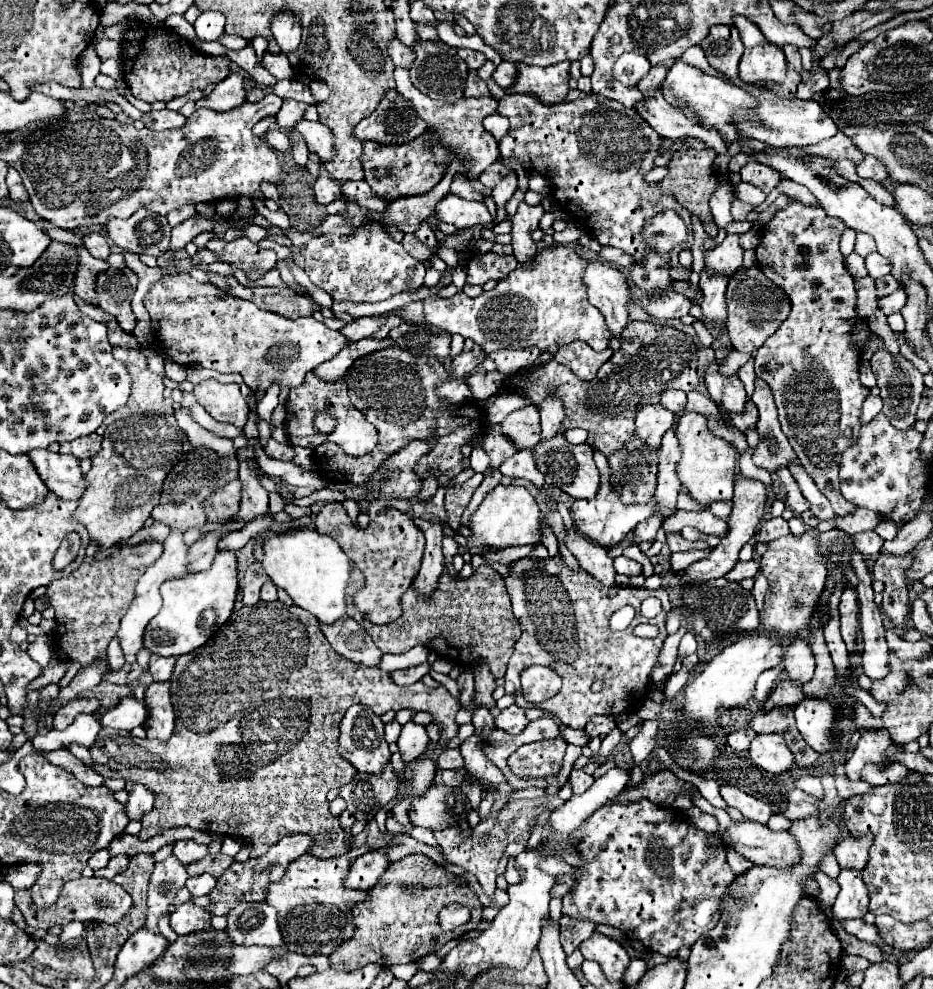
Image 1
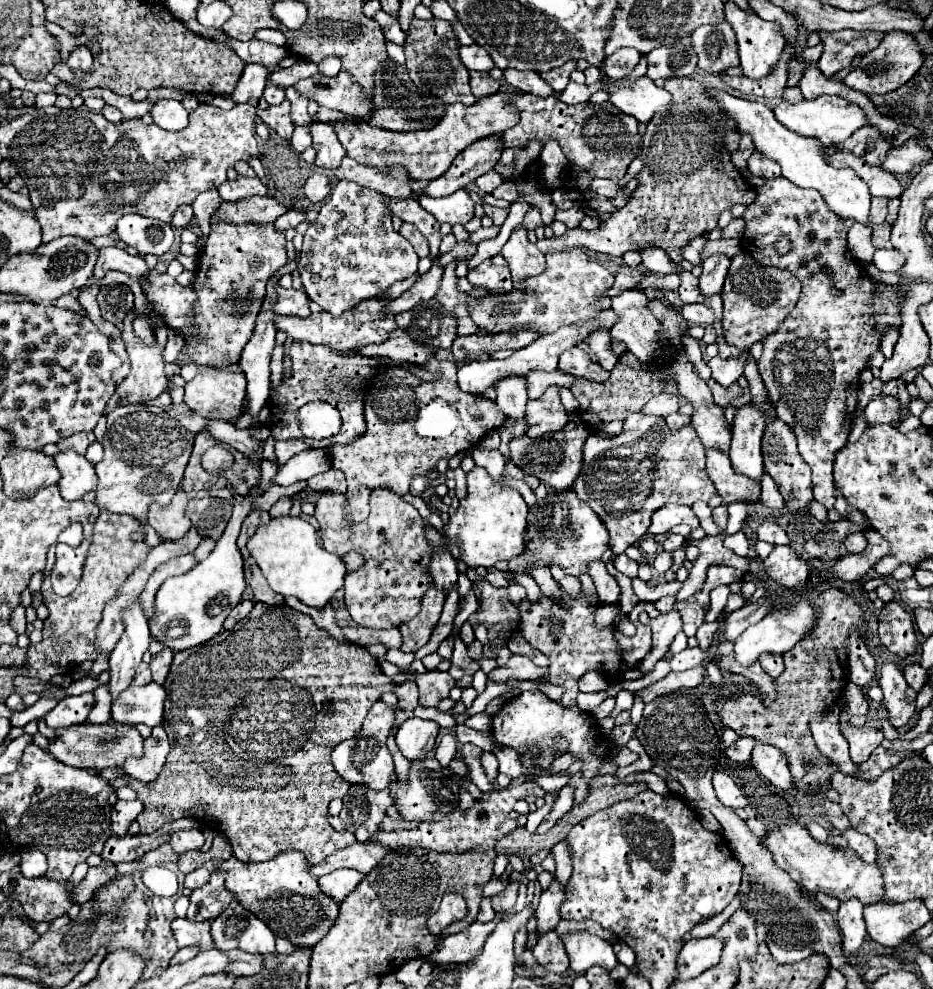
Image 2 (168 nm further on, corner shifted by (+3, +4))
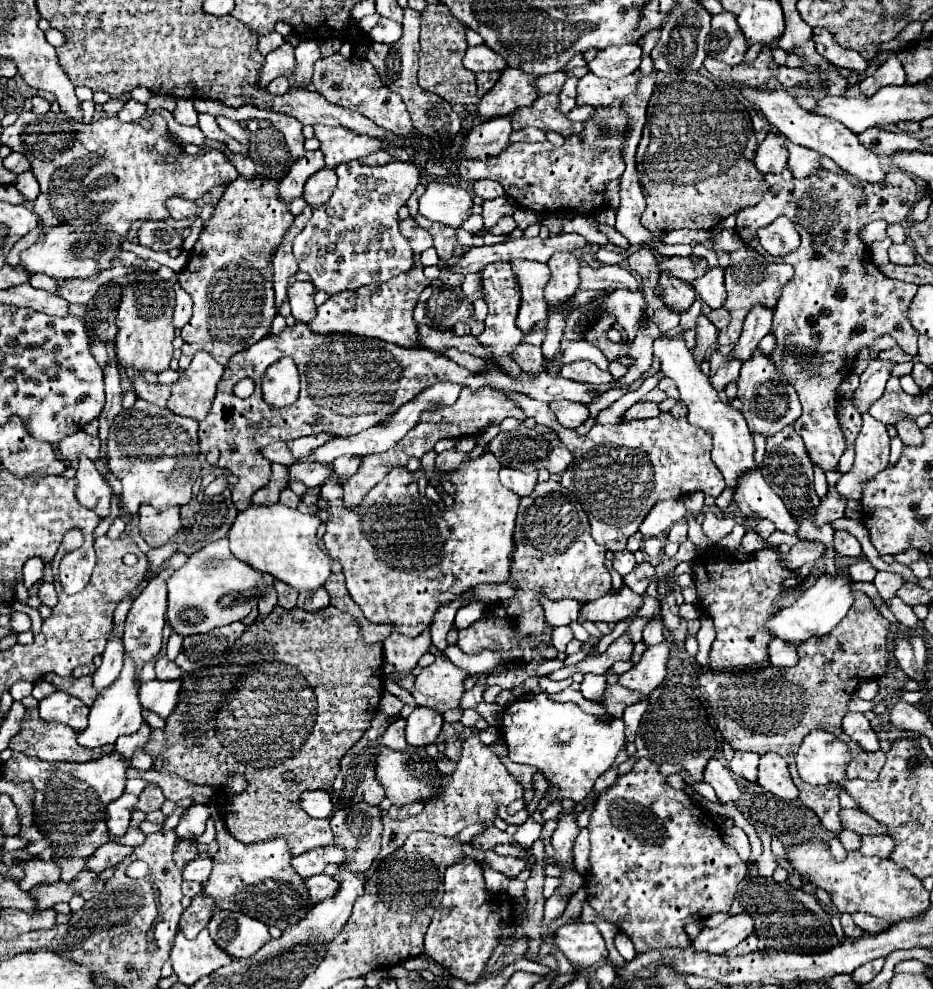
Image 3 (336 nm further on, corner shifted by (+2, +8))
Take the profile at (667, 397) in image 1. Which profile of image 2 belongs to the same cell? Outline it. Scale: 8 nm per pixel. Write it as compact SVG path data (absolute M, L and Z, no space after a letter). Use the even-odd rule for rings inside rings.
M660 393L660 395L652 397L642 407L642 413L658 415L658 417L666 417L666 415L670 415L674 411L678 411L678 397L676 395L668 395L668 393Z

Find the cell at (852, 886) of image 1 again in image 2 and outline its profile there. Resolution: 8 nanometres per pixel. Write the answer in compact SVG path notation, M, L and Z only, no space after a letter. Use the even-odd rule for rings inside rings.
M850 899L846 903L840 903L840 909L836 913L836 921L842 931L842 943L848 953L854 953L860 949L864 937L866 937L866 925L862 919L862 903L858 899Z

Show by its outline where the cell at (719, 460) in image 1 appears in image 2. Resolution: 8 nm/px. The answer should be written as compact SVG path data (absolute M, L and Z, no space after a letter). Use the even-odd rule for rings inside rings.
M708 449L706 459L708 477L716 485L716 491L722 497L724 505L732 503L734 499L752 499L752 503L760 503L760 483L756 483L756 479L748 479L746 475L732 471L728 453Z

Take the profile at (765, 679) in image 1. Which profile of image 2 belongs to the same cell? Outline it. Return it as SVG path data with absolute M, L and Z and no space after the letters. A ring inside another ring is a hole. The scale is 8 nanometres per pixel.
M760 655L760 665L770 677L778 677L784 673L782 655Z

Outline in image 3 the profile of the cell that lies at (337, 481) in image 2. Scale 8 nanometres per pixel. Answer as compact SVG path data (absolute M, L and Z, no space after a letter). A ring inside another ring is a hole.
M339 457L331 463L331 469L339 481L349 479L359 469L359 457Z

